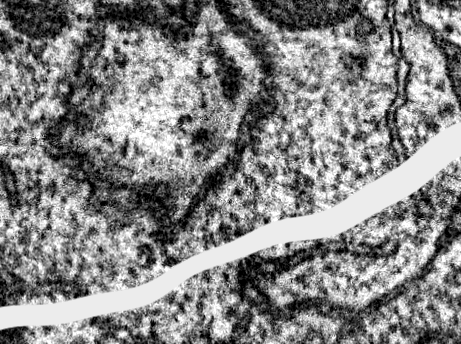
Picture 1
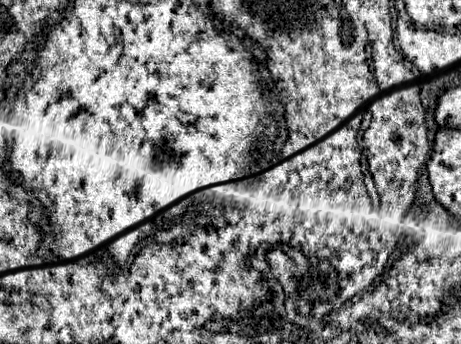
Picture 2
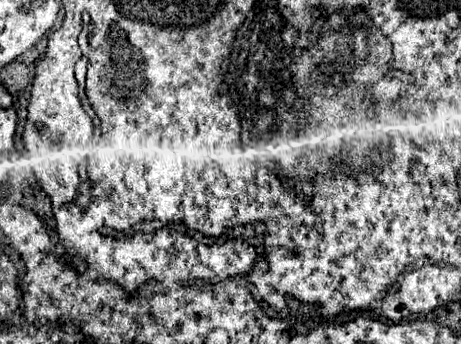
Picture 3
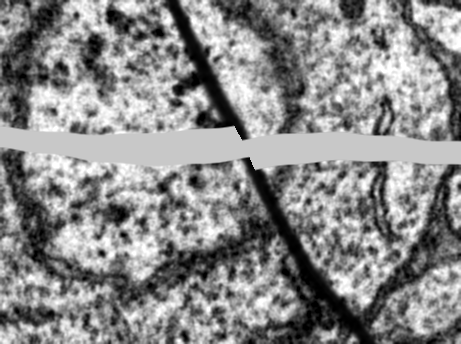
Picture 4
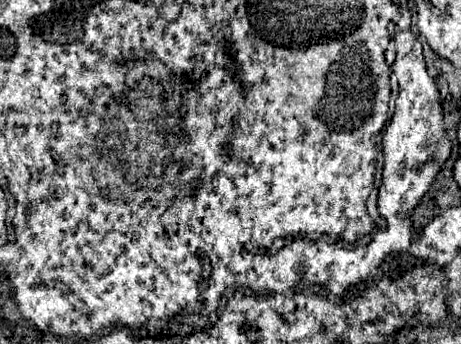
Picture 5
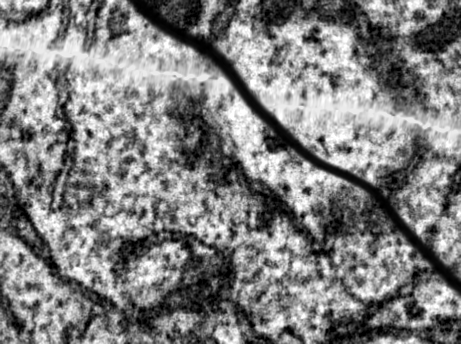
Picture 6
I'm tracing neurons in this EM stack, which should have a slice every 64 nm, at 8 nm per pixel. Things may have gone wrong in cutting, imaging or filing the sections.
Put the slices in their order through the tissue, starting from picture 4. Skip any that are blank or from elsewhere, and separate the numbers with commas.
4, 2, 6, 1, 3, 5

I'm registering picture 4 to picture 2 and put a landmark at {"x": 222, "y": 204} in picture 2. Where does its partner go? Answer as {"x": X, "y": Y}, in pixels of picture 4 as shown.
{"x": 253, "y": 215}

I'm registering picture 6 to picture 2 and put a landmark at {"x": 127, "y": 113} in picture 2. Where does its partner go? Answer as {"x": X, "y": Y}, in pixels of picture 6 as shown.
{"x": 292, "y": 120}

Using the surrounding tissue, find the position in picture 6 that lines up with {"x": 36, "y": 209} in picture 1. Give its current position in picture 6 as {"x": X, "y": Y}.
{"x": 417, "y": 219}

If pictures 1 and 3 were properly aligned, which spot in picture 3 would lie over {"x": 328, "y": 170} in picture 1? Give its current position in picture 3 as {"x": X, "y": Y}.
{"x": 153, "y": 176}

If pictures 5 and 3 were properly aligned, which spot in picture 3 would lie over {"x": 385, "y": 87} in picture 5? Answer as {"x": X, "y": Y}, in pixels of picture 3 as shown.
{"x": 90, "y": 73}

